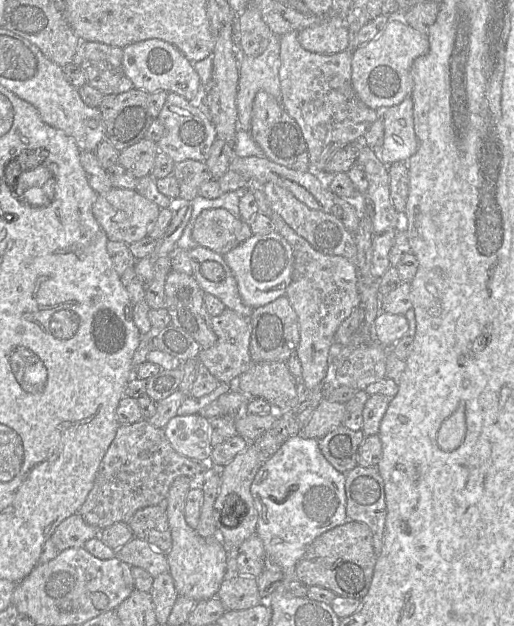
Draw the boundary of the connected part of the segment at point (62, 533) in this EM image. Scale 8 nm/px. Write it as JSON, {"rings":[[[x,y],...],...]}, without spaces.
{"rings":[[[79,514],[63,520],[53,531],[50,540],[59,552],[70,548],[81,548],[84,544],[100,535],[102,529],[87,524]]]}

